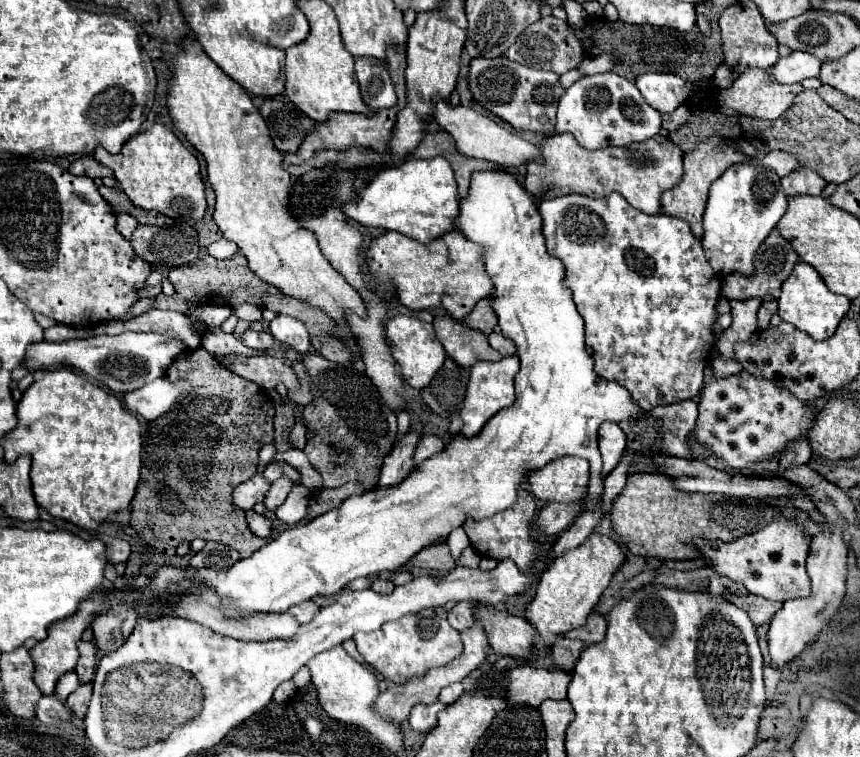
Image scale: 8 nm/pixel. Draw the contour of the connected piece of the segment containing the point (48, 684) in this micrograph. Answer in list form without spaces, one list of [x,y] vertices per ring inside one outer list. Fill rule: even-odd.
[[[106,592],[96,604],[92,600],[88,600],[86,604],[82,604],[82,612],[78,612],[78,616],[70,616],[70,620],[62,620],[62,624],[52,624],[48,628],[48,636],[38,642],[36,646],[32,646],[32,658],[34,658],[34,664],[36,664],[36,674],[34,674],[34,680],[36,680],[36,686],[40,688],[40,692],[44,696],[52,696],[54,694],[54,688],[56,688],[56,682],[62,674],[66,672],[72,672],[76,668],[76,662],[78,662],[78,650],[76,650],[76,644],[80,640],[80,634],[84,632],[86,626],[90,626],[90,618],[94,614],[100,614],[100,612],[106,612],[108,606],[112,604],[114,600],[114,592]]]

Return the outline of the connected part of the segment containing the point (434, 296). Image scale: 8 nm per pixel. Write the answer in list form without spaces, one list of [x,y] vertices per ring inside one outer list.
[[[454,230],[434,244],[420,244],[418,240],[400,234],[386,232],[378,236],[370,248],[366,262],[370,272],[380,282],[390,282],[396,288],[398,300],[412,310],[430,310],[442,308],[454,320],[464,320],[472,312],[478,300],[488,298],[494,290],[494,284],[484,268],[484,248],[470,242],[462,232]]]

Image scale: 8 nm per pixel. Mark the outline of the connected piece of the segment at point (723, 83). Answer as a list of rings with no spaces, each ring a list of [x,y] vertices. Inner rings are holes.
[[[722,62],[720,66],[718,66],[718,70],[716,70],[716,74],[714,74],[714,82],[718,84],[718,88],[730,88],[732,86],[732,68],[726,64],[726,62]]]

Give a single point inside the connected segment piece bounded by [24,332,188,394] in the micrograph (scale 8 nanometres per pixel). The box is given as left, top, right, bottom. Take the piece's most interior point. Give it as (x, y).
(126, 362)

